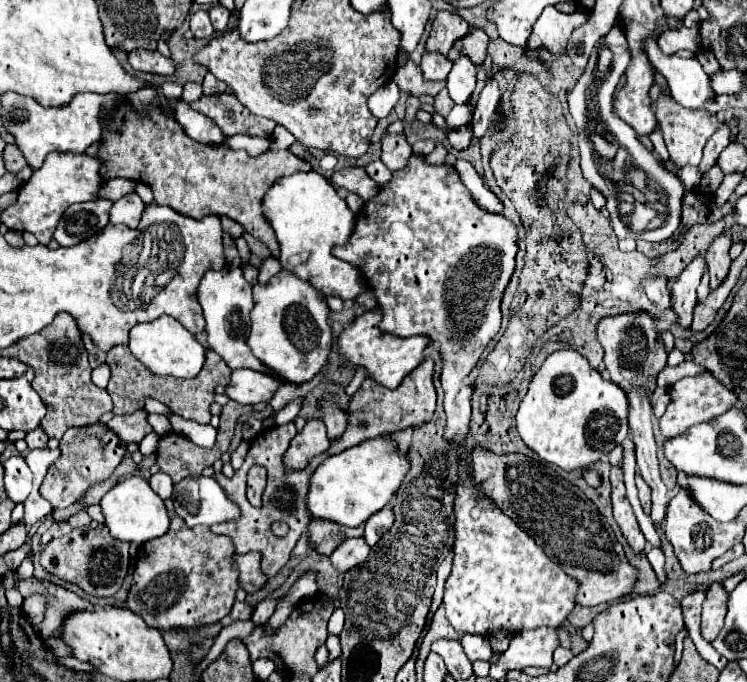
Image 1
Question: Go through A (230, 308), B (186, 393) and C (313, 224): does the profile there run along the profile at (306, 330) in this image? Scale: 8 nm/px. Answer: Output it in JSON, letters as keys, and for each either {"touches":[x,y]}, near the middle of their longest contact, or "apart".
{"A":{"touches":[248,335]},"B":"apart","C":{"touches":[305,281]}}

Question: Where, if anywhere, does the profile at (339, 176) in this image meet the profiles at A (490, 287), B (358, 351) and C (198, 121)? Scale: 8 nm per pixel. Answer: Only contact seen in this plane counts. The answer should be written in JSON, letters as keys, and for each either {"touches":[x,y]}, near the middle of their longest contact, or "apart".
{"A":{"touches":[374,195]},"B":"apart","C":"apart"}

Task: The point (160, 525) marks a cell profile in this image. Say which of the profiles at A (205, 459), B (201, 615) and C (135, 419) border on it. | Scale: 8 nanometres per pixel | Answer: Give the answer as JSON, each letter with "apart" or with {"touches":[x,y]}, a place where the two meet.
{"A":"apart","B":{"touches":[160,535]},"C":"apart"}

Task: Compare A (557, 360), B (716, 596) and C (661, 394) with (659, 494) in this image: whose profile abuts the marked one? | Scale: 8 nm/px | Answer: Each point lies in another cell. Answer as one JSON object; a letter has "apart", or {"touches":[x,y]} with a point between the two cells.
{"A":{"touches":[626,398]},"B":"apart","C":{"touches":[650,401]}}

